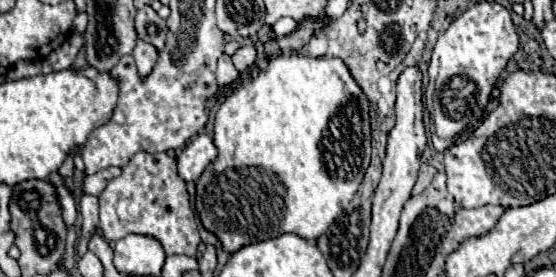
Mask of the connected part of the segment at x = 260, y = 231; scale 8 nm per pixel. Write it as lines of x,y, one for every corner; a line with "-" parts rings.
304,54
272,58
268,68
262,70
256,80
252,80
250,84
232,92
216,112
214,144
218,148
218,158
206,168
206,172
196,182
196,210
200,214
202,224
222,240
224,250
228,250
230,254
246,244
262,242
262,240
268,240
268,238
274,238
274,236
280,236
286,232
294,232
306,240
316,240
320,234
324,234
328,230
328,226
336,220
336,216
348,206
348,202
356,194
356,190
366,174
366,168
370,164
370,114
368,114
368,110
370,110
370,102
368,102
364,90
352,78
344,60
326,58
326,56
312,58
312,56
304,56

